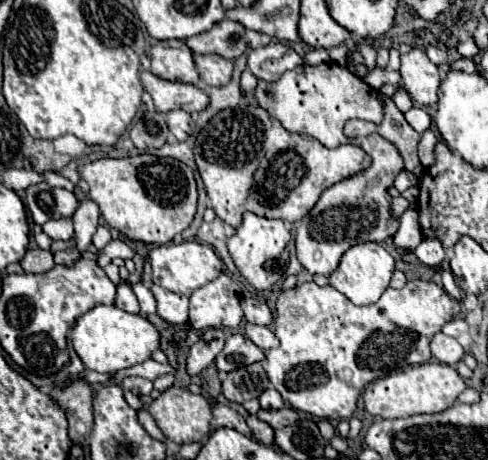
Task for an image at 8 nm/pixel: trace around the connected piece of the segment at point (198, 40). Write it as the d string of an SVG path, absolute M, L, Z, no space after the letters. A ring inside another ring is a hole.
M222 20L214 24L210 30L188 38L186 46L196 54L220 54L222 58L234 60L246 50L242 34L244 34L242 24Z

